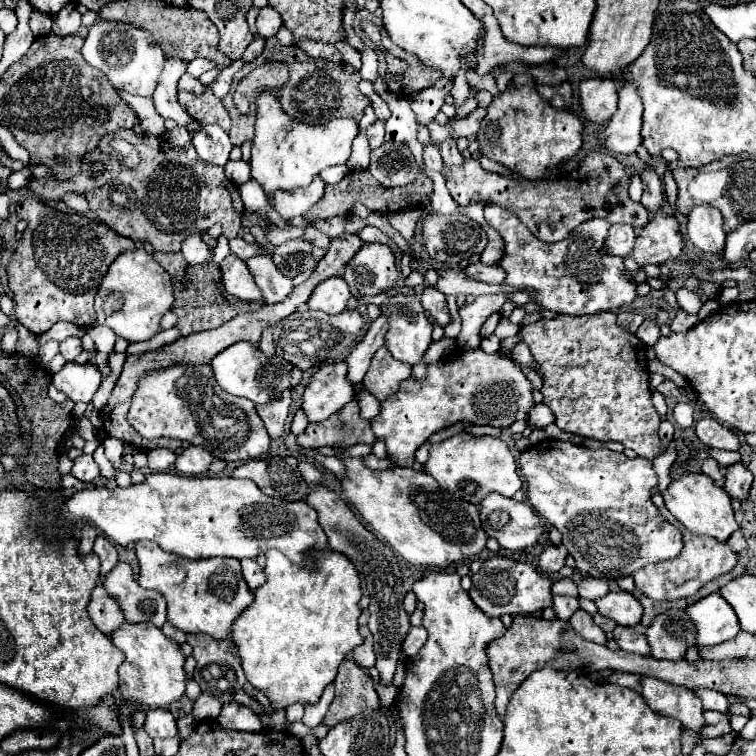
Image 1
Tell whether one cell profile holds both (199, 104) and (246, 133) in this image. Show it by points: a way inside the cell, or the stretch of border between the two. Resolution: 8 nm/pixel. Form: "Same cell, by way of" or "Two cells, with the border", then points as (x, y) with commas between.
Two cells, with the border (222, 100), (226, 112), (229, 114), (229, 117), (231, 118), (231, 128), (228, 132)

